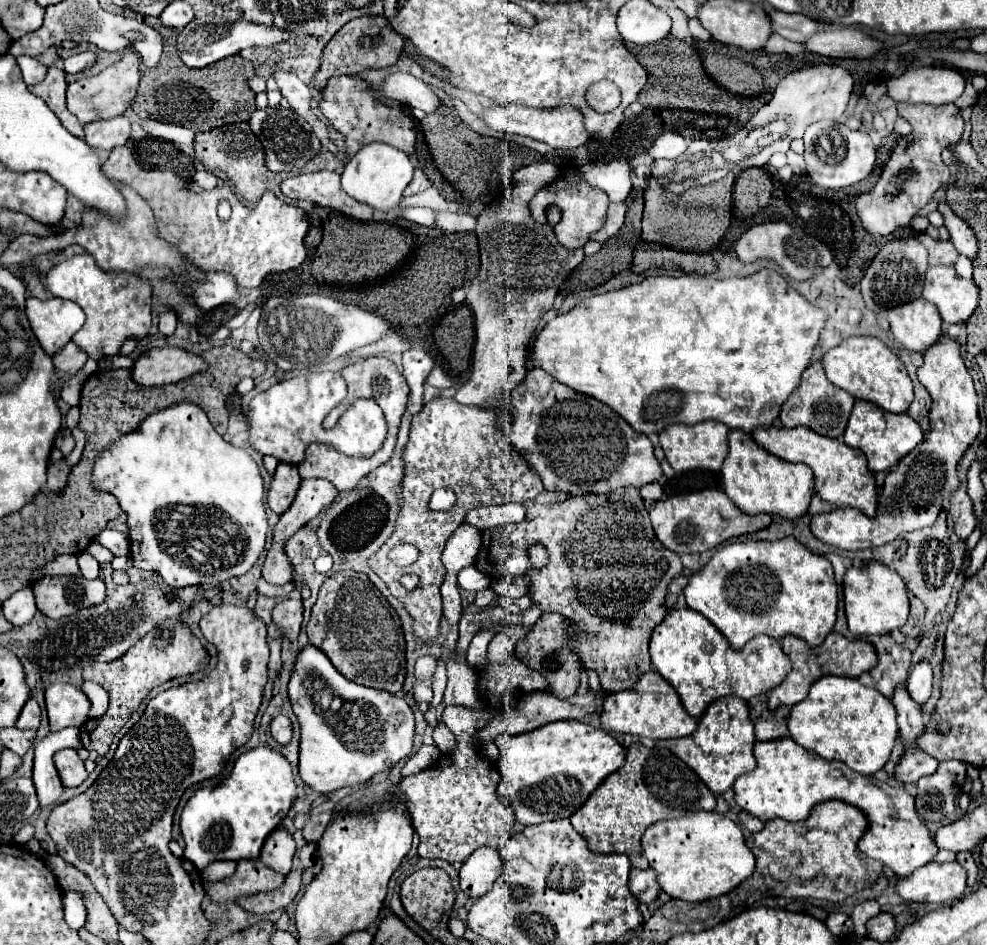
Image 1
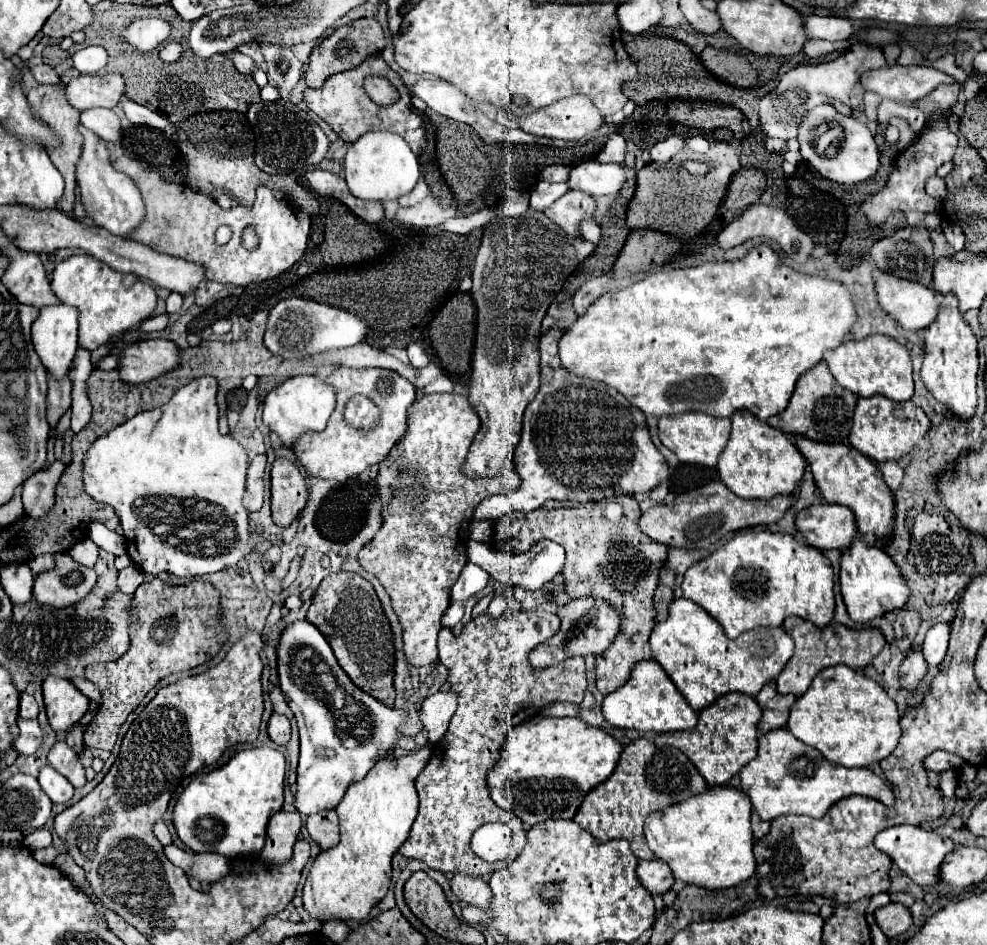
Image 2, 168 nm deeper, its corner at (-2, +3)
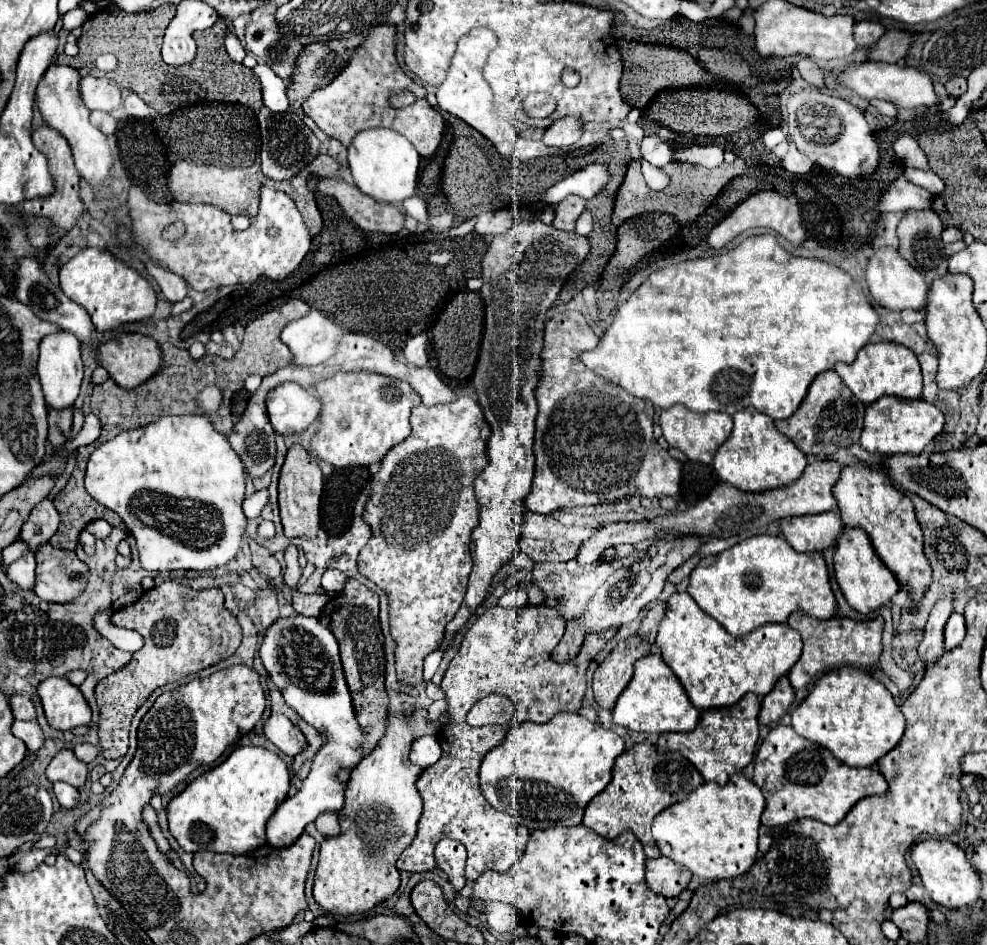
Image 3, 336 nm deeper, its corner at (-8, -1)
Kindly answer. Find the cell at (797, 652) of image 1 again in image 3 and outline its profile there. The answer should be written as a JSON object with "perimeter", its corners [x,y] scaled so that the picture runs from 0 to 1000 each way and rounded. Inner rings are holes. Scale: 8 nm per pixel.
{"perimeter":[[[806,647],[798,653],[798,661],[802,666],[806,666],[815,678],[815,689],[798,714],[800,723],[806,731],[821,727],[829,716],[839,712],[845,704],[849,704],[849,706],[853,706],[853,704],[881,706],[892,697],[894,666],[896,666],[894,653],[883,655],[883,657],[863,657],[857,653],[843,653],[839,657],[831,657],[831,655],[815,651],[813,647]]]}

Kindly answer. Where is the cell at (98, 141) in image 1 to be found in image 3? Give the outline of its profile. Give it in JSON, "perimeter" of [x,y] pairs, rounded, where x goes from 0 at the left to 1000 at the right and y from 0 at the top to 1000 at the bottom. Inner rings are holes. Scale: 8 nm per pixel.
{"perimeter":[[[93,117],[93,120],[91,120],[91,128],[93,128],[93,132],[97,132],[97,134],[99,134],[103,141],[107,141],[107,143],[118,141],[120,128],[118,128],[111,120],[105,120],[105,117]]]}

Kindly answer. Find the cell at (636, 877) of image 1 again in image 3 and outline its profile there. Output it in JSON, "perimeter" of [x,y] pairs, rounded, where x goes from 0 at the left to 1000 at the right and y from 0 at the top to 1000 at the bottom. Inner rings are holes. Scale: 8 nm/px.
{"perimeter":[[[677,907],[655,911],[655,934],[667,947],[687,949],[695,941],[699,928],[701,924],[695,917],[689,917]]]}

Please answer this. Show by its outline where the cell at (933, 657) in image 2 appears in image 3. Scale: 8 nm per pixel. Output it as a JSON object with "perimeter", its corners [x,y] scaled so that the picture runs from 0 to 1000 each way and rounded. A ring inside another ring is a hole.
{"perimeter":[[[965,649],[958,663],[956,663],[956,687],[963,689],[965,685],[973,683],[973,678],[977,676],[979,663],[977,663],[977,653],[971,649]]]}

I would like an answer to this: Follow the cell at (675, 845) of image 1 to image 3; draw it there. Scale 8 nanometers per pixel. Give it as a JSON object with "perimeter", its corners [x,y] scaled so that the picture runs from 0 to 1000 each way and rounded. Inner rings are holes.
{"perimeter":[[[744,820],[740,829],[734,833],[729,833],[727,829],[709,831],[709,835],[701,837],[697,846],[683,850],[681,854],[665,862],[661,871],[661,886],[673,907],[683,909],[685,913],[699,920],[703,926],[719,932],[744,930],[748,926],[758,924],[760,917],[766,913],[766,903],[768,903],[766,892],[768,892],[768,875],[770,875],[772,858],[774,858],[774,841],[768,837],[768,833],[762,826],[758,826],[754,820]]]}

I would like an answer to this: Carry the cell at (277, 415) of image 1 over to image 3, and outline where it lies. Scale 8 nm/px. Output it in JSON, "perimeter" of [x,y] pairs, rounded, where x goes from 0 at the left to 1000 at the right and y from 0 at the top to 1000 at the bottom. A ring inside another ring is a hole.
{"perimeter":[[[288,405],[272,416],[270,431],[278,456],[290,462],[310,456],[322,443],[326,424],[302,405]]]}

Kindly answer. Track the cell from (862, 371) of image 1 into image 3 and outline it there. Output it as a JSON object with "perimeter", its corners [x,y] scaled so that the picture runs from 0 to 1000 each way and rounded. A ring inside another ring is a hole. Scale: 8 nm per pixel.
{"perimeter":[[[892,361],[892,363],[875,365],[861,386],[847,384],[845,393],[853,399],[853,403],[863,412],[863,416],[875,429],[892,422],[894,418],[906,418],[906,420],[914,420],[914,422],[932,422],[934,420],[932,384],[930,384],[926,371],[922,371],[920,367],[910,365],[910,363]]]}

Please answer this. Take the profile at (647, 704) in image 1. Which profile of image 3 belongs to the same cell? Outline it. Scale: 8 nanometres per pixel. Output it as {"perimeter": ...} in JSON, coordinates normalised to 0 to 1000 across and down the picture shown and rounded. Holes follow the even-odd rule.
{"perimeter":[[[659,691],[657,695],[644,702],[642,719],[628,733],[620,750],[620,763],[624,767],[630,767],[640,774],[667,776],[667,778],[675,774],[697,776],[707,767],[707,759],[709,752],[699,744],[693,727],[687,723],[687,716],[679,710],[679,706],[667,691]]]}

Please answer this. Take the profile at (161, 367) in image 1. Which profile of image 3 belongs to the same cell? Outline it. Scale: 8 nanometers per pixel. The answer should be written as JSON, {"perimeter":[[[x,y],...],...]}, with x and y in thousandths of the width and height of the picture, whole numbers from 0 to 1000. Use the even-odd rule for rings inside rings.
{"perimeter":[[[122,354],[99,369],[99,382],[126,412],[136,412],[164,388],[162,365],[148,354]]]}

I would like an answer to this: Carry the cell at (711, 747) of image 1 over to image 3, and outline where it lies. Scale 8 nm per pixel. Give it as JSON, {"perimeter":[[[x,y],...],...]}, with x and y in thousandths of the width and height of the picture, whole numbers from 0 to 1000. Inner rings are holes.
{"perimeter":[[[758,733],[744,748],[717,750],[709,757],[707,769],[699,776],[673,776],[669,778],[665,793],[667,795],[687,795],[703,812],[715,826],[723,826],[727,831],[736,831],[742,820],[750,818],[766,797],[768,788],[768,754],[770,754],[770,738]]]}

